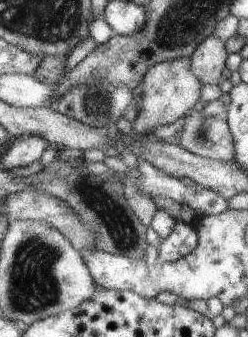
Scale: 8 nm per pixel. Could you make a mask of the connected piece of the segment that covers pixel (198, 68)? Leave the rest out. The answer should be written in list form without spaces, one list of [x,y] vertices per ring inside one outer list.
[[[207,37],[192,53],[190,64],[194,74],[204,85],[218,85],[222,79],[222,72],[226,68],[226,58],[229,51],[221,38]]]

